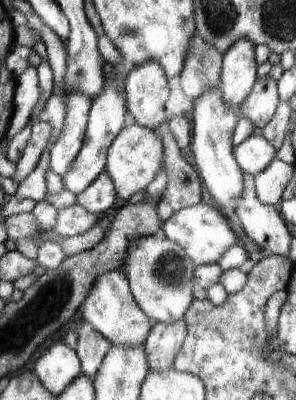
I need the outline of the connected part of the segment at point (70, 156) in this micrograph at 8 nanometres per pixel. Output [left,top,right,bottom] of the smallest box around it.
[49,93,91,177]

